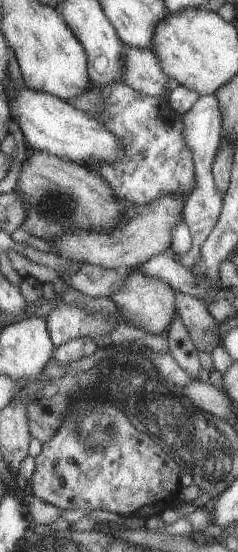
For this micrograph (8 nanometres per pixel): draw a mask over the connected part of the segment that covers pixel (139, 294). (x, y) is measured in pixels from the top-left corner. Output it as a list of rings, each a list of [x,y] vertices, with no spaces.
[[[124,271],[124,274],[127,282],[121,288],[121,292],[115,291],[113,294],[110,294],[110,299],[114,300],[114,303],[118,306],[121,316],[125,318],[129,325],[135,326],[150,334],[167,334],[169,324],[173,322],[173,314],[178,313],[178,293],[173,288],[170,288],[170,285],[166,284],[165,281],[159,280],[159,278],[151,278],[151,276],[147,276],[147,274],[143,274],[142,272],[131,272],[131,274],[128,274],[127,271]]]

